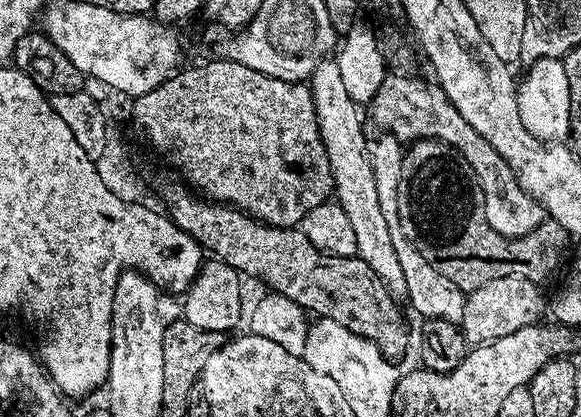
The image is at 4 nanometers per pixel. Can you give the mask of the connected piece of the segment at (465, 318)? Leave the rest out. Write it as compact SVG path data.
M502 276L502 280L490 280L490 284L482 284L482 288L471 291L465 297L462 320L458 323L464 334L465 343L475 348L485 346L514 332L522 332L522 328L535 326L546 314L546 300L539 285L518 276Z

